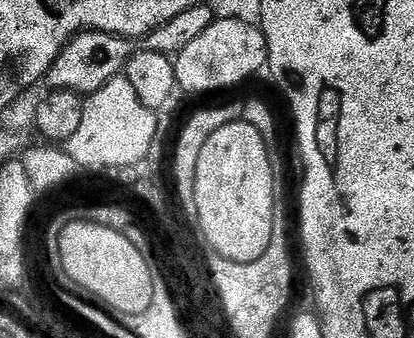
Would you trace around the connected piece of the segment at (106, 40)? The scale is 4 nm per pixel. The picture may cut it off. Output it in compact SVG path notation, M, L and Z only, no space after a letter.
M90 29L70 38L66 47L54 59L46 81L53 90L65 89L71 93L91 95L96 93L110 79L121 76L125 72L128 61L136 54L138 45L133 38L119 37L117 33L110 33L102 29Z

